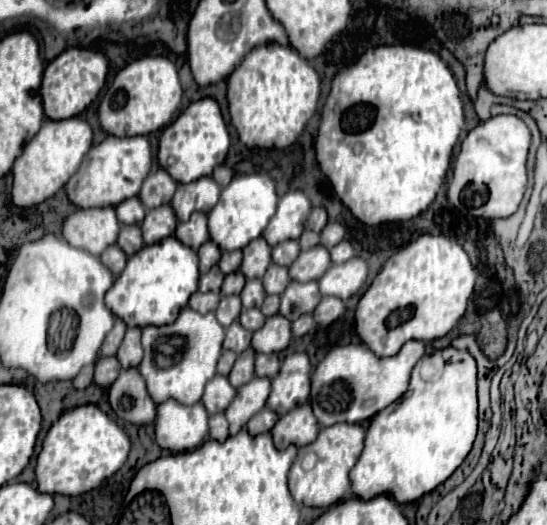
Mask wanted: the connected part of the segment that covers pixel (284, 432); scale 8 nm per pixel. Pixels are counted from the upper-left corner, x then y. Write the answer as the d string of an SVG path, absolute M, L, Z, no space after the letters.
M310 404L306 406L298 406L298 410L290 410L290 414L284 414L274 430L274 446L278 446L278 450L286 450L290 444L294 444L296 448L302 448L310 442L314 442L314 438L318 436L318 422L310 410Z

